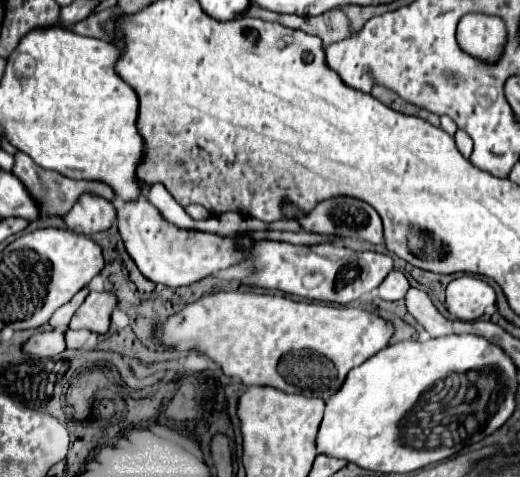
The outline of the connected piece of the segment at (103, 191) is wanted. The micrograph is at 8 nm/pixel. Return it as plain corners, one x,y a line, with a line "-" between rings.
17,151
15,153
15,165
13,165
13,175
19,177
27,189
31,189
31,195
41,203
43,207
43,213
47,215
57,215
61,217
63,213
67,213
67,209
71,209
71,205
75,205
75,201
89,193
89,195
99,195
103,199
109,199
113,201
113,193
111,189
107,189
107,185
99,185
99,181
71,181
69,177
63,177
61,173
55,173
55,171
49,171
49,169
43,169
39,165
35,165
35,161
31,161
31,157
27,157
27,153
23,151

